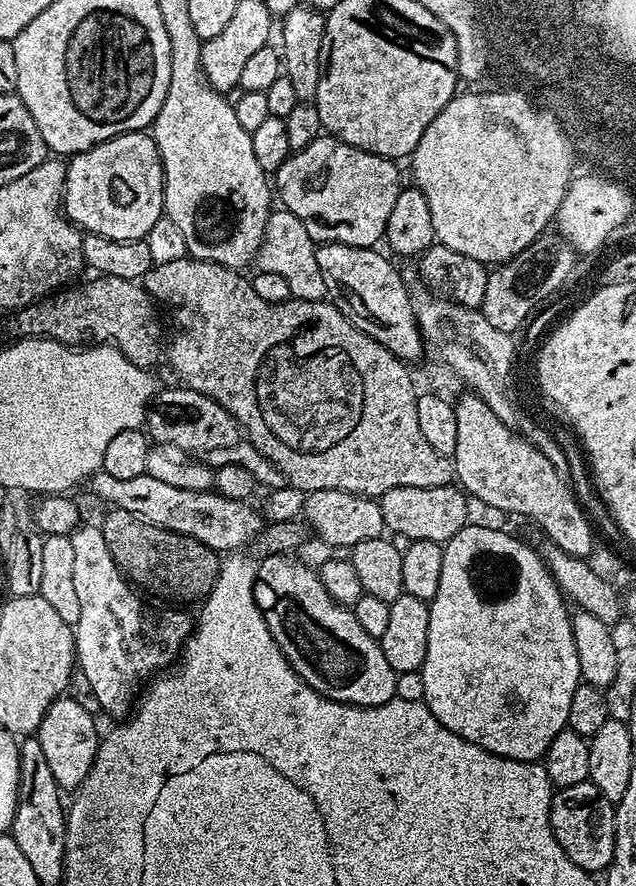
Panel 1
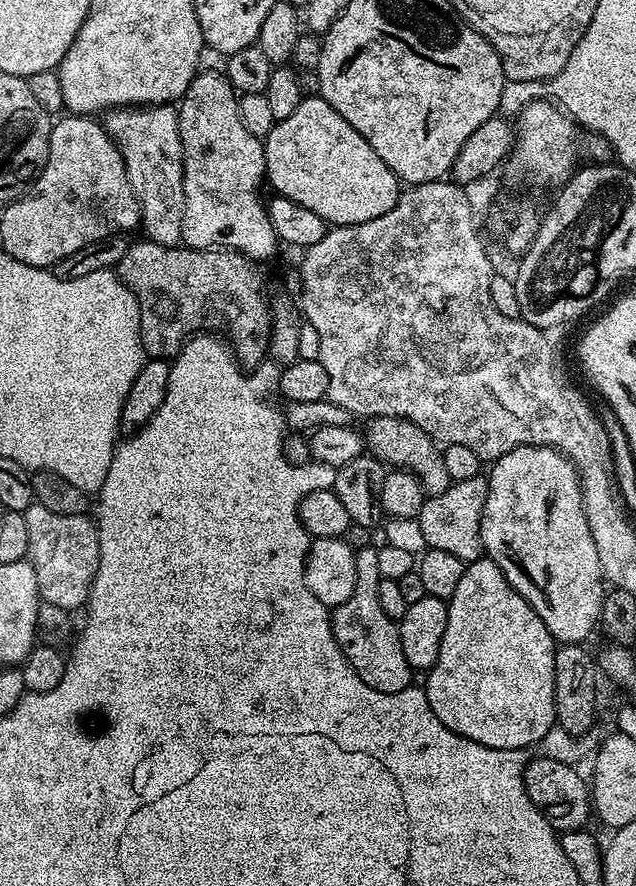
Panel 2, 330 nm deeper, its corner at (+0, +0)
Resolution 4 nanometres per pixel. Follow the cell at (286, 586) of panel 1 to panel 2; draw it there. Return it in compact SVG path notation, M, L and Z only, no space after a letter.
M369 546L356 552L357 578L353 593L346 602L331 609L332 633L346 654L348 664L354 666L358 678L366 682L366 686L374 686L374 690L382 690L386 694L394 694L406 690L413 683L414 670L410 662L406 662L406 654L402 654L402 638L397 621L386 618L382 606L378 602L378 554L376 548Z

